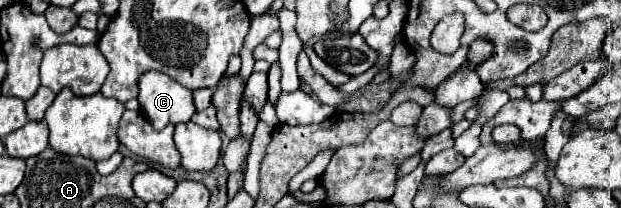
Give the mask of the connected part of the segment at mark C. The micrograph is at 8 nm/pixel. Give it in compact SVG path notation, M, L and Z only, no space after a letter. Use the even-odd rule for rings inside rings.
M142 73L138 77L138 91L142 113L156 129L164 129L168 123L186 123L196 111L192 91L164 73Z

